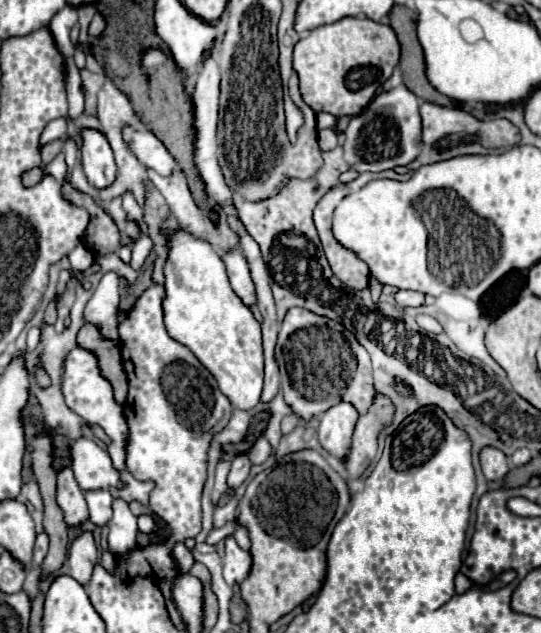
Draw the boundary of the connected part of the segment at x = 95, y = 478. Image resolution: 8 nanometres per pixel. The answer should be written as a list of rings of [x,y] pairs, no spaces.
[[[78,438],[70,444],[72,456],[72,470],[82,490],[96,490],[96,488],[118,488],[120,474],[112,466],[112,460],[106,450],[102,450],[90,438]]]

